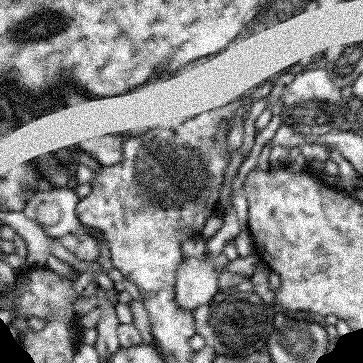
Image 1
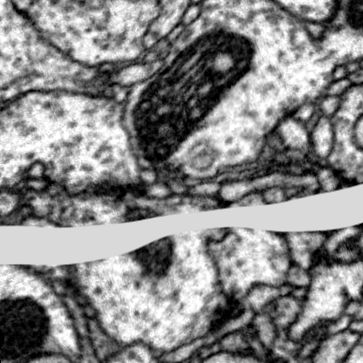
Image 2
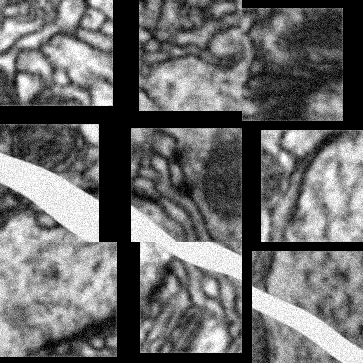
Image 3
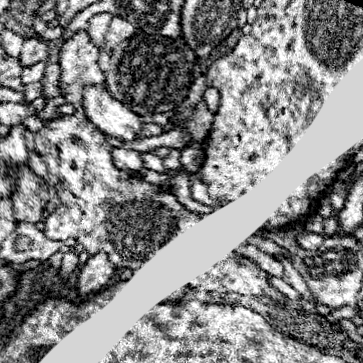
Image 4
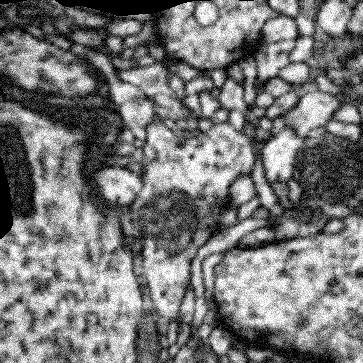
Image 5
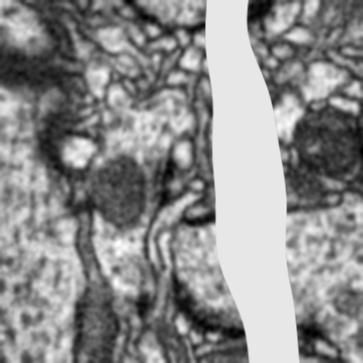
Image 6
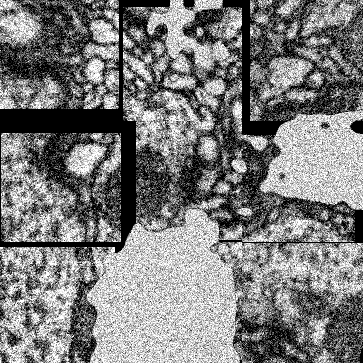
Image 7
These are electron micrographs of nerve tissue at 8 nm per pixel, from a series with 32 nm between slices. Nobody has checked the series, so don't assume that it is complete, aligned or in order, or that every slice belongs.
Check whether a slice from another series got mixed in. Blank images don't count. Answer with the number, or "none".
2

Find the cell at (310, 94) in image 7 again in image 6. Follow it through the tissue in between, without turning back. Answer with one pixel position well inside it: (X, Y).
(351, 108)

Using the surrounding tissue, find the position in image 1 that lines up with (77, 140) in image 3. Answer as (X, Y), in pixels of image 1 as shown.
(219, 300)

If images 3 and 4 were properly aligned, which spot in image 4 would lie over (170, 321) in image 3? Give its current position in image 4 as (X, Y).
(306, 250)

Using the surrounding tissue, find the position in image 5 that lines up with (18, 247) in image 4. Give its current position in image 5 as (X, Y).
(129, 97)

